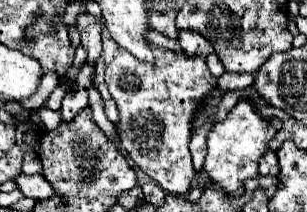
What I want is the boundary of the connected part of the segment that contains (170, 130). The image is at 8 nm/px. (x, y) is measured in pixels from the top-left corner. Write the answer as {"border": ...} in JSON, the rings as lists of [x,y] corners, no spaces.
{"border":[[[104,29],[102,31],[102,57],[106,63],[106,87],[112,95],[112,99],[118,105],[120,111],[120,123],[118,123],[118,135],[120,145],[126,151],[126,155],[134,161],[134,165],[144,171],[150,179],[154,179],[164,191],[172,195],[188,193],[194,183],[194,167],[188,151],[190,135],[192,135],[192,117],[194,113],[204,105],[204,97],[212,87],[216,87],[216,77],[210,73],[210,69],[204,63],[204,57],[184,57],[180,53],[168,51],[168,49],[154,49],[154,65],[146,65],[138,61],[132,53],[122,49]]]}

